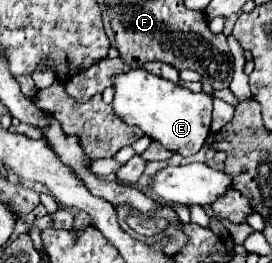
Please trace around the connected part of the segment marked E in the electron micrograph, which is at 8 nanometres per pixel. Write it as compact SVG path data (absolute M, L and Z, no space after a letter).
M131 68L123 74L117 74L111 78L111 82L115 90L113 110L119 114L119 118L123 118L127 124L139 126L145 136L159 140L165 148L183 156L193 156L201 150L211 126L213 96L181 88L143 68Z

